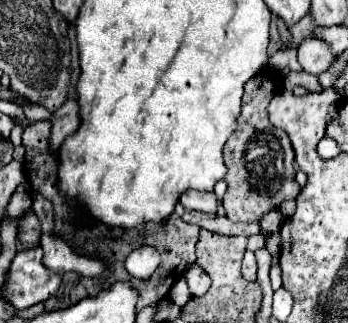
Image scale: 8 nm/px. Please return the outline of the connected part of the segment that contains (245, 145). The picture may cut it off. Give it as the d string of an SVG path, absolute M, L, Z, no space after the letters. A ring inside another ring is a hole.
M264 67L260 73L256 73L246 85L244 85L244 97L242 97L242 113L238 117L238 129L232 133L232 137L228 139L226 147L224 147L224 163L228 167L226 173L226 183L228 183L228 191L224 195L224 209L226 209L226 217L232 221L242 221L242 223L256 223L260 215L264 215L270 209L278 209L280 203L284 199L296 199L300 193L300 185L294 181L294 149L292 143L288 139L288 135L274 127L268 119L268 103L272 101L272 97L276 93L282 91L282 83L284 77L280 71L272 69L272 67Z

